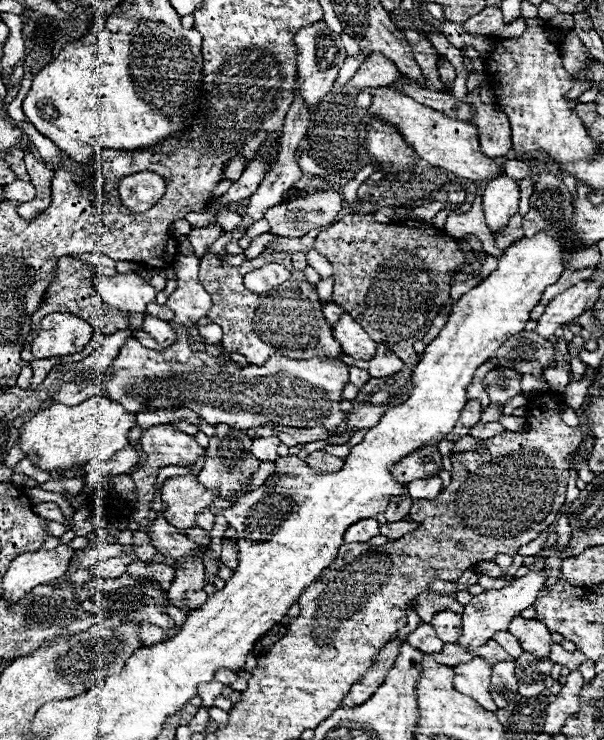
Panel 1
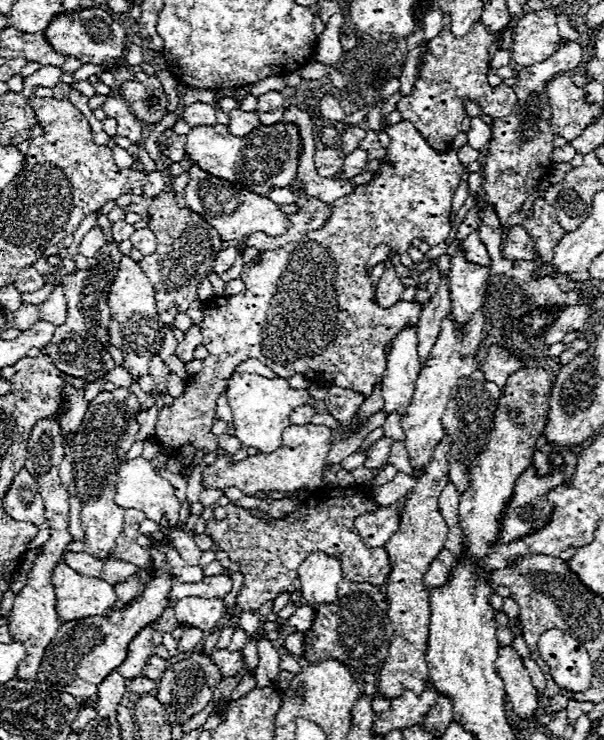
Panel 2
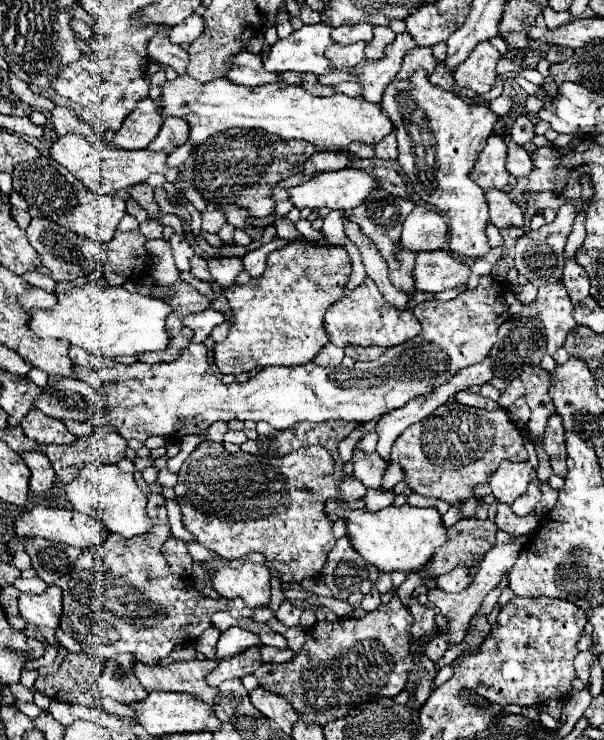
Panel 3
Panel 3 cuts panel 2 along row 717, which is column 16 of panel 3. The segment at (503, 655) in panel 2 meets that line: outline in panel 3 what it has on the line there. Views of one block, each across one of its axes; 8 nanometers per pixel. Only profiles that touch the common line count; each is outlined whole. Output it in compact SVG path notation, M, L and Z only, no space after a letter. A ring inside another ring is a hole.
M34 506L16 522L18 536L42 536L46 540L64 542L78 548L102 544L106 528L102 522L76 510L58 510L50 506Z

